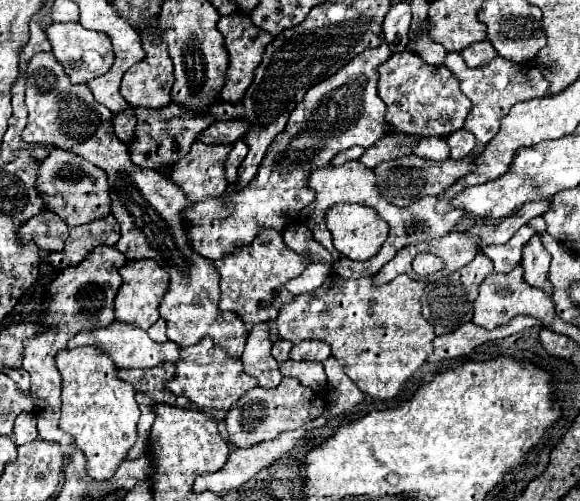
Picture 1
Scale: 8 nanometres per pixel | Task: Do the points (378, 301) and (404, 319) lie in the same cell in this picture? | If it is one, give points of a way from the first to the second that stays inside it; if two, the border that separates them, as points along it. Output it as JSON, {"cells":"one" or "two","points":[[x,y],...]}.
{"cells":"one","points":[[392,304]]}

